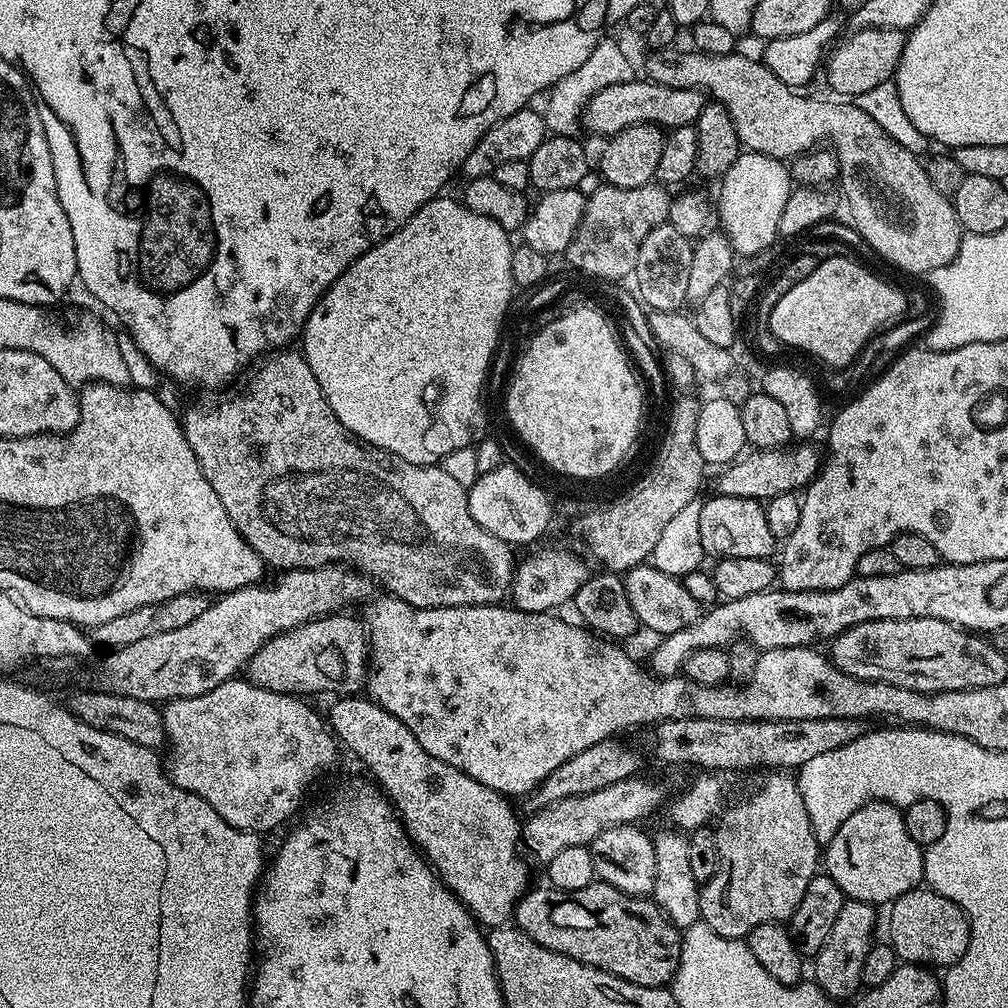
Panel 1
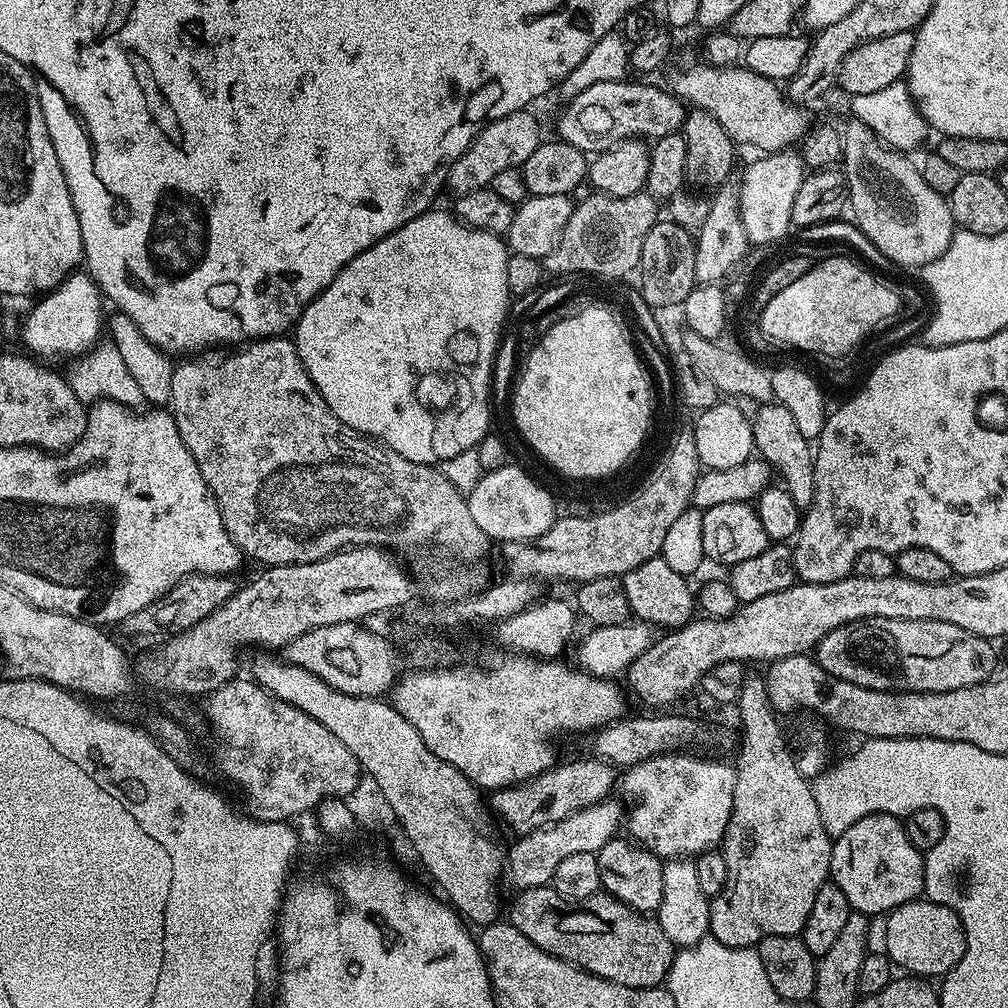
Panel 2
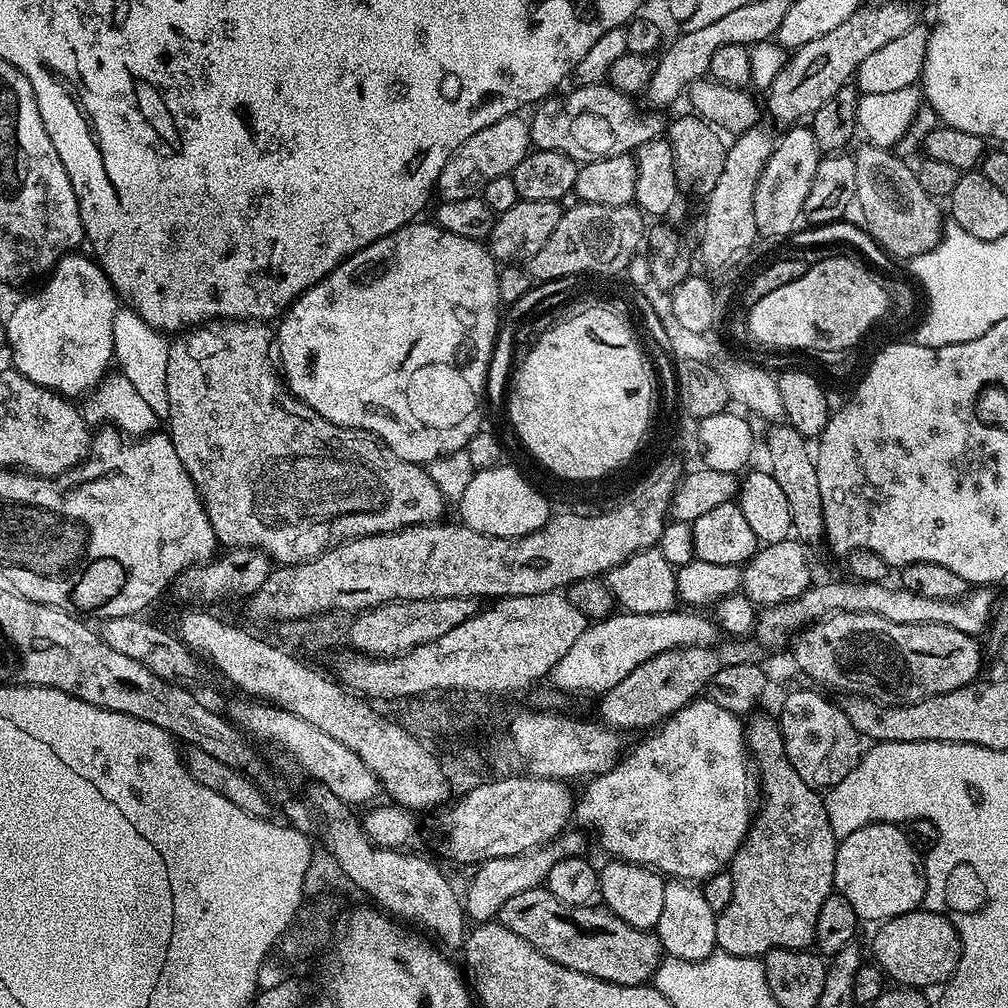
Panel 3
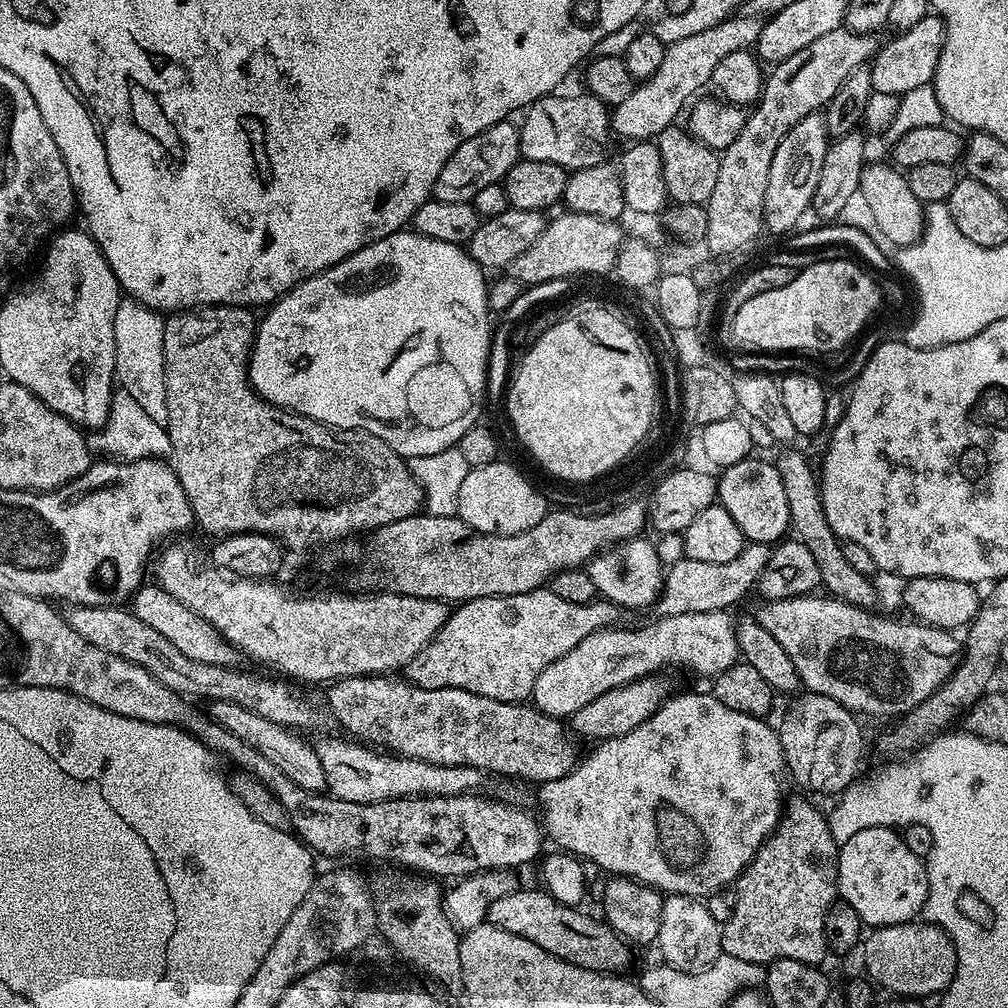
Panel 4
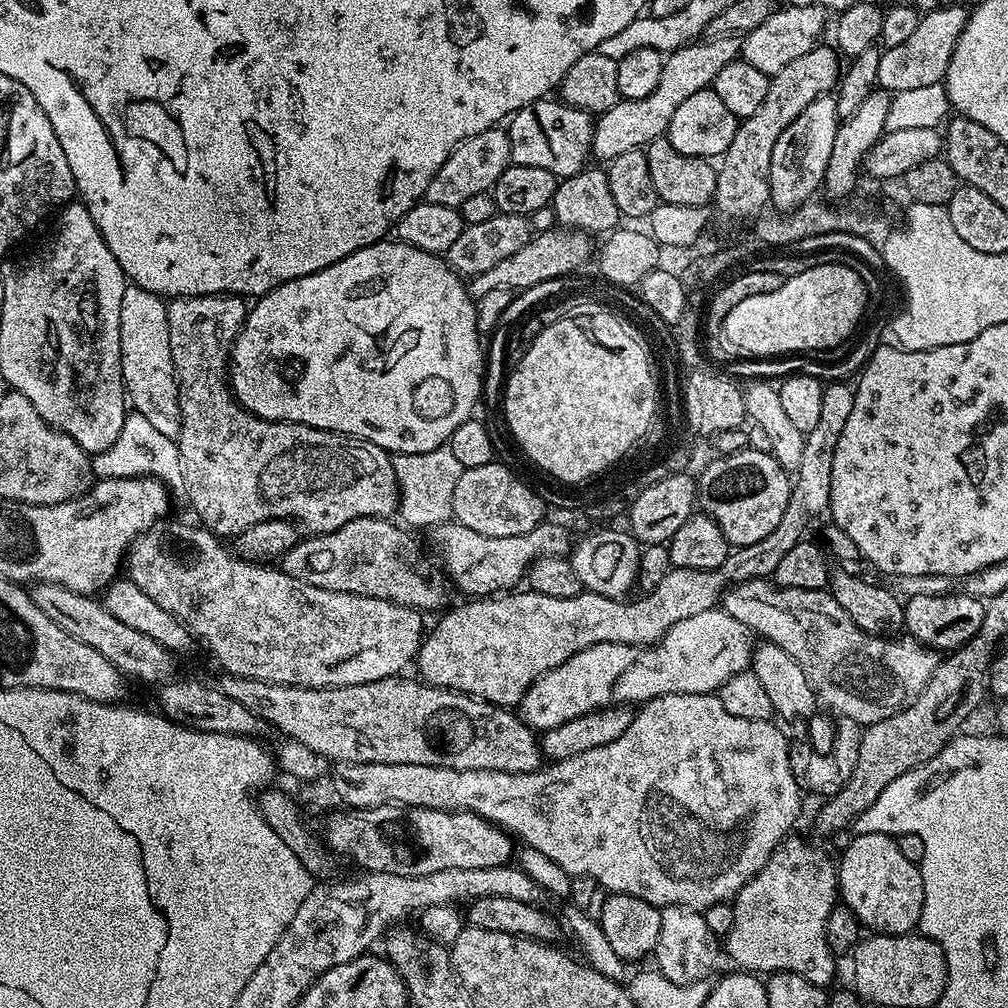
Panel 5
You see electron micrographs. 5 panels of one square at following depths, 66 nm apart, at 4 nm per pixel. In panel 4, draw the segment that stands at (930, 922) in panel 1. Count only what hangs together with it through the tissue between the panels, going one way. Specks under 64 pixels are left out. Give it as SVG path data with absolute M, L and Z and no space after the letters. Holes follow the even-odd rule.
M913 922L873 928L863 937L862 952L863 948L863 971L867 979L877 989L885 988L896 998L939 997L948 989L956 973L954 942L936 924Z

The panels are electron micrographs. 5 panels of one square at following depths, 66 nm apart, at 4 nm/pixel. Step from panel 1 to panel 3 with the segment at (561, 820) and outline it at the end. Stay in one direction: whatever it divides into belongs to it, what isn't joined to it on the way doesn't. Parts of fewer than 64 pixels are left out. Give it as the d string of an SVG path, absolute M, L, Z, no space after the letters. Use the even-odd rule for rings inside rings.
M565 831L555 839L540 845L537 848L526 850L517 856L481 860L475 865L472 881L468 884L468 893L463 893L462 903L467 919L472 922L492 922L500 915L502 902L506 898L514 898L514 894L522 894L522 890L534 890L547 881L550 866L567 856L581 855L585 850L583 831Z

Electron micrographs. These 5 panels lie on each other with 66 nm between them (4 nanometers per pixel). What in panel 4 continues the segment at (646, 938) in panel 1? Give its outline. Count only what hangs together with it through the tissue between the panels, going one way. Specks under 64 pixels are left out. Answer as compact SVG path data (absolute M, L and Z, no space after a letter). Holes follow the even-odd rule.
M520 886L515 892L502 894L502 898L490 902L487 923L498 926L498 930L518 934L518 938L526 938L526 942L542 946L546 954L554 954L574 966L609 974L625 971L623 968L631 962L633 952L628 941L622 939L603 919L595 920L594 917L580 912L584 910L579 907L558 902L547 892L536 888Z

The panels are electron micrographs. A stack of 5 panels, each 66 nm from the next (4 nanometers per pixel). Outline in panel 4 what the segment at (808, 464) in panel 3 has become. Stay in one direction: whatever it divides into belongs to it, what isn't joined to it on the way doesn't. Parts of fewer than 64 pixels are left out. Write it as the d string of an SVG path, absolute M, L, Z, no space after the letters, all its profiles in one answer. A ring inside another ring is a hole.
M784 452L780 456L780 460L775 461L775 466L780 472L782 486L786 490L786 502L790 506L791 531L794 533L795 539L800 540L807 546L810 549L810 554L814 554L814 562L818 562L818 574L820 575L823 591L837 600L845 600L856 608L875 609L876 588L871 584L873 581L869 577L858 574L858 570L854 570L854 566L850 566L850 562L846 562L843 543L836 537L834 530L830 530L830 522L826 522L826 514L820 501L820 485L817 477L813 471L812 473L810 472L807 462L804 461L803 454L800 452Z

